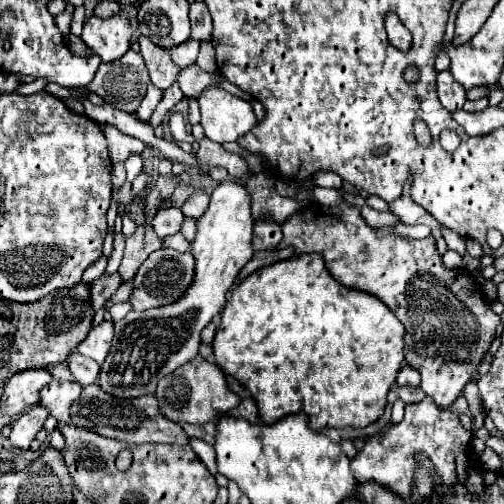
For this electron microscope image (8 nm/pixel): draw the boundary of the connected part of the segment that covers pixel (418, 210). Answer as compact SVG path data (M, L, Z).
M407 180L403 187L403 196L397 198L397 200L393 200L393 202L389 204L391 212L393 212L403 224L425 224L425 226L429 226L431 230L441 228L441 224L439 224L427 210L423 210L419 204L415 204L415 202L411 200L410 189L411 180Z

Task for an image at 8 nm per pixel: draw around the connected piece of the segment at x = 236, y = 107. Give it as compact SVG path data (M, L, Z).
M207 88L199 96L199 108L205 136L215 142L237 142L257 124L253 106L223 88Z

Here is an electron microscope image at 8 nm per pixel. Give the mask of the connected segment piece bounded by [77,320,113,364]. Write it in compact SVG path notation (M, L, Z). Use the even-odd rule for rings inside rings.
M103 320L99 326L95 326L89 336L77 346L77 350L87 356L87 358L93 358L95 362L103 364L105 356L109 354L111 350L111 340L113 340L113 324Z

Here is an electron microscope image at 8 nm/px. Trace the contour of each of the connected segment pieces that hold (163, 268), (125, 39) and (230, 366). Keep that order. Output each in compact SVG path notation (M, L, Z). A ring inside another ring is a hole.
M161 248L157 252L153 252L141 264L141 268L135 276L135 288L133 288L129 302L133 304L133 310L137 310L137 312L171 304L187 292L187 288L193 284L193 278L195 278L195 258L191 252L177 252L171 248Z
M119 12L111 18L91 16L85 20L81 40L97 54L103 62L117 60L129 50L131 44L131 18L127 12Z
M299 254L295 258L289 260L281 260L275 264L269 264L265 268L259 268L257 272L253 272L251 276L247 276L241 284L237 284L231 290L229 302L221 314L221 324L217 328L217 334L213 338L213 352L215 352L215 362L217 366L229 374L235 376L255 398L257 406L259 406L259 416L263 422L277 422L279 418L293 414L293 412L307 412L309 420L311 420L311 428L319 430L319 428L345 428L345 426L353 426L353 428L365 428L371 422L375 422L387 404L387 392L391 388L391 384L395 382L399 368L401 368L401 360L405 356L405 328L403 324L397 320L397 316L383 304L379 302L379 298L369 296L365 292L359 290L351 290L343 284L339 284L329 270L325 268L323 256L319 254Z

